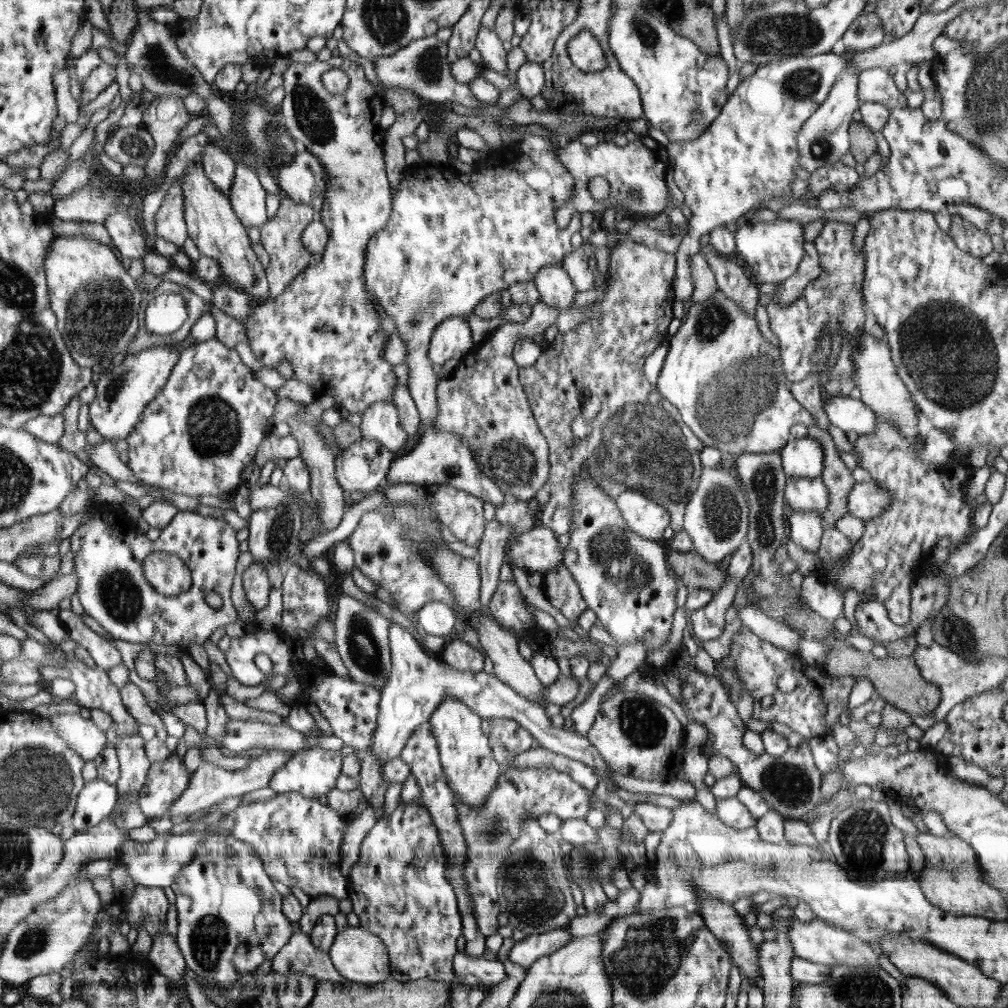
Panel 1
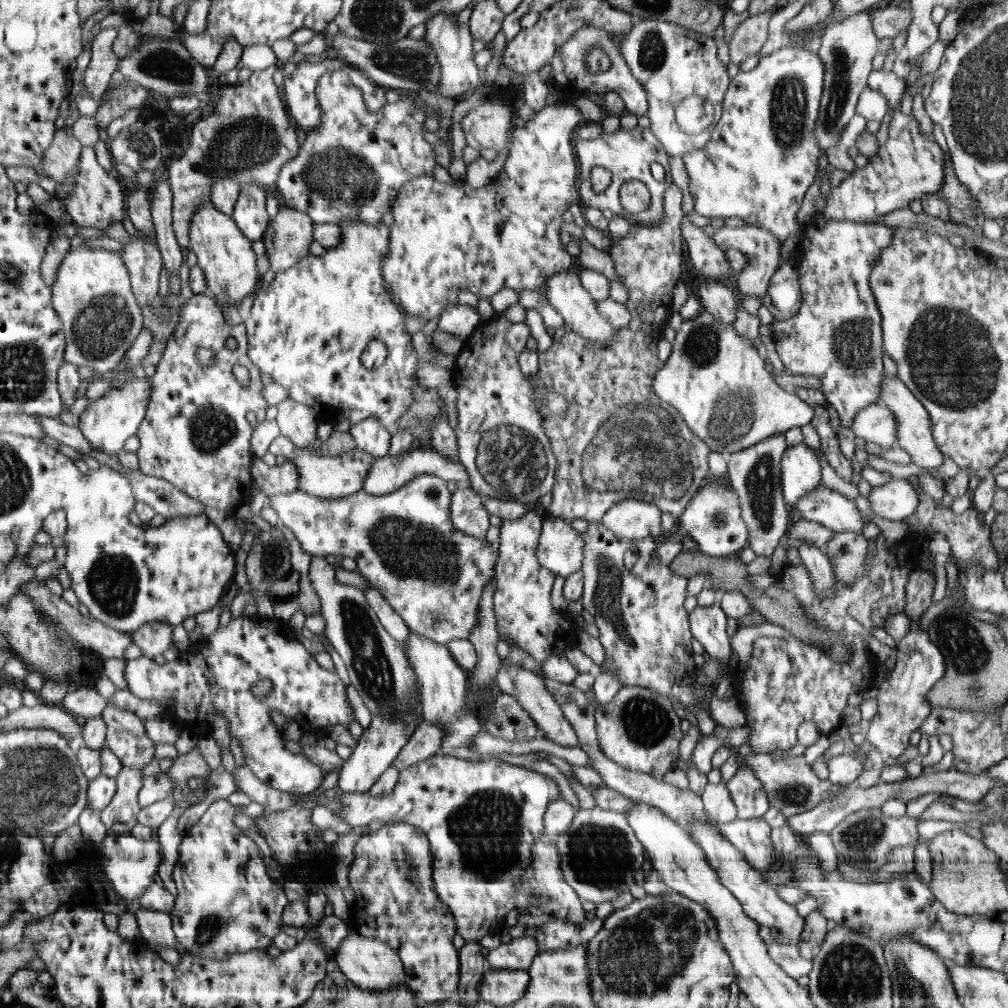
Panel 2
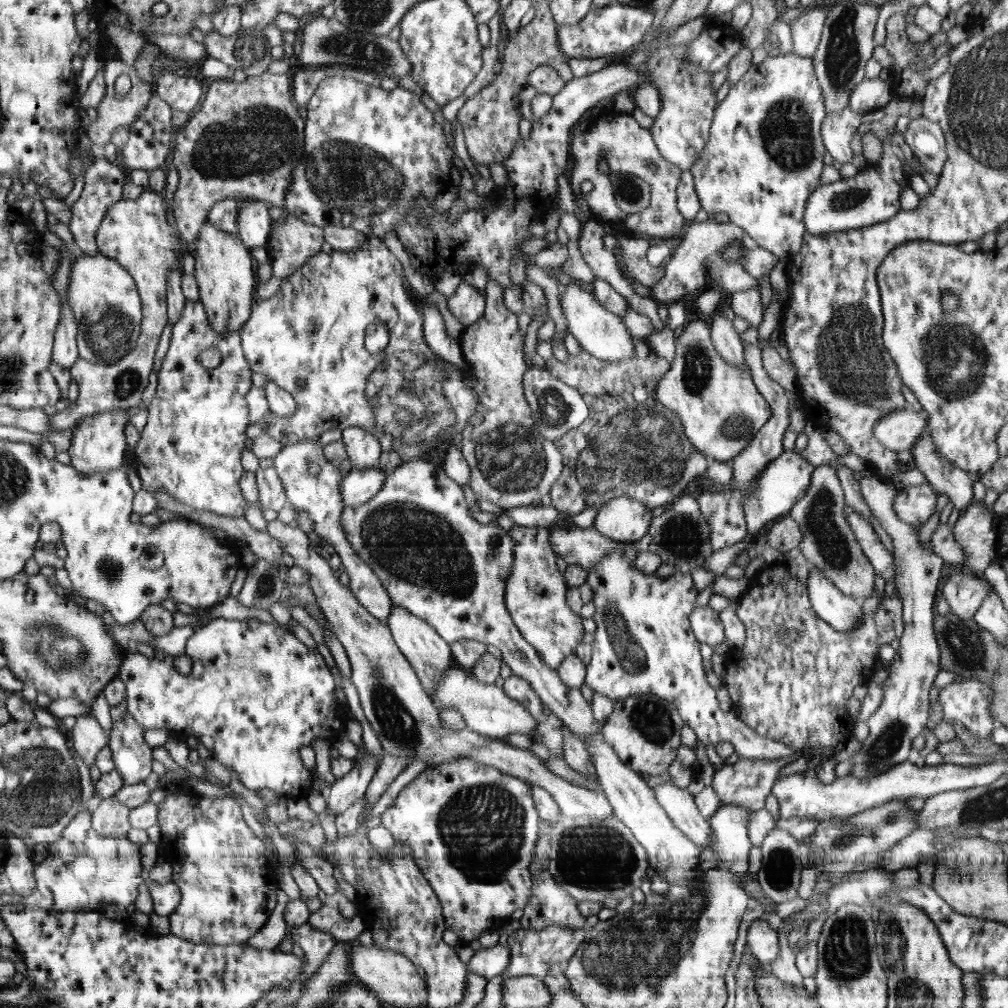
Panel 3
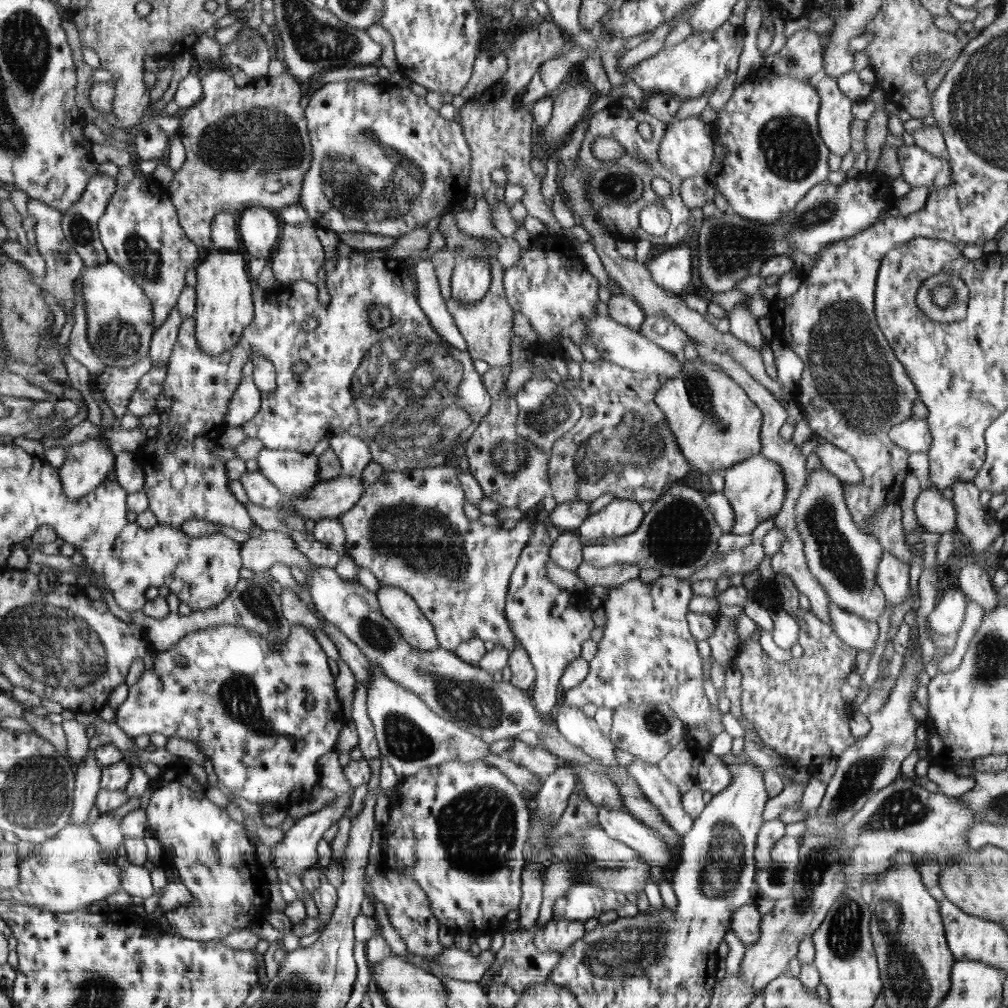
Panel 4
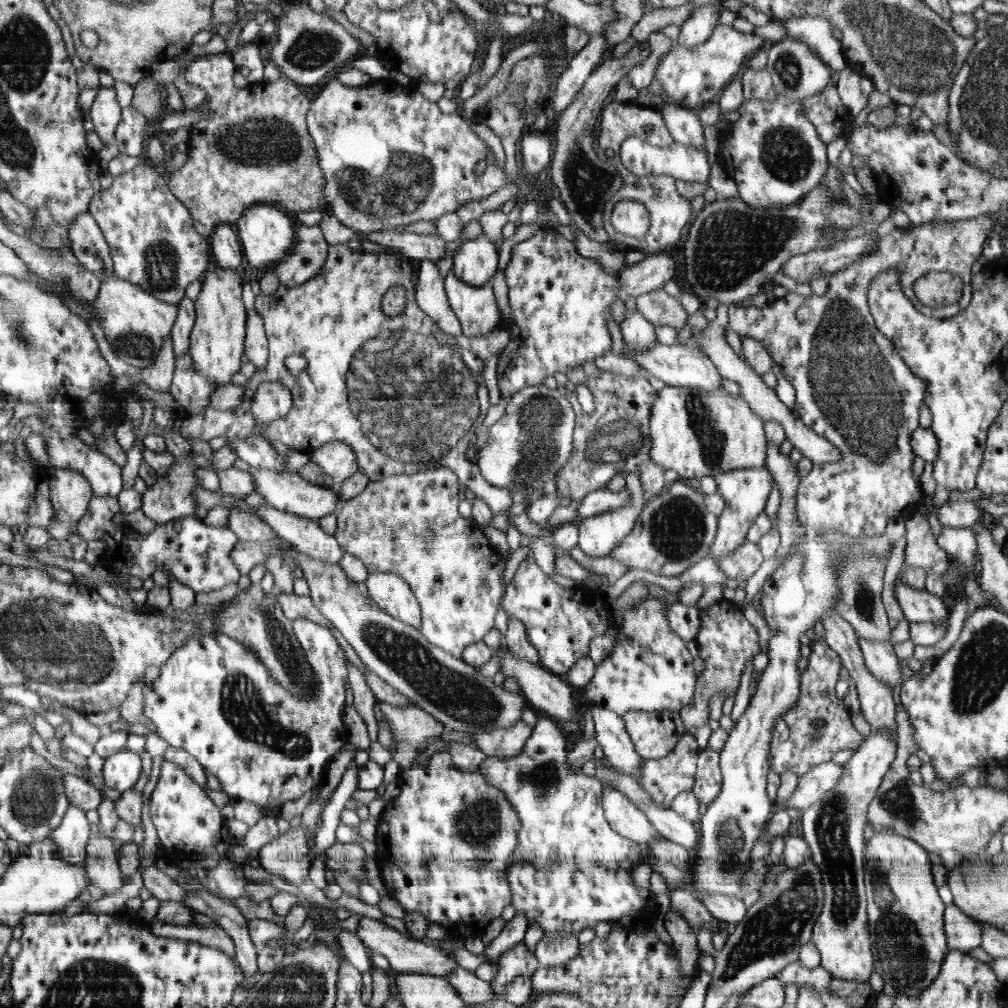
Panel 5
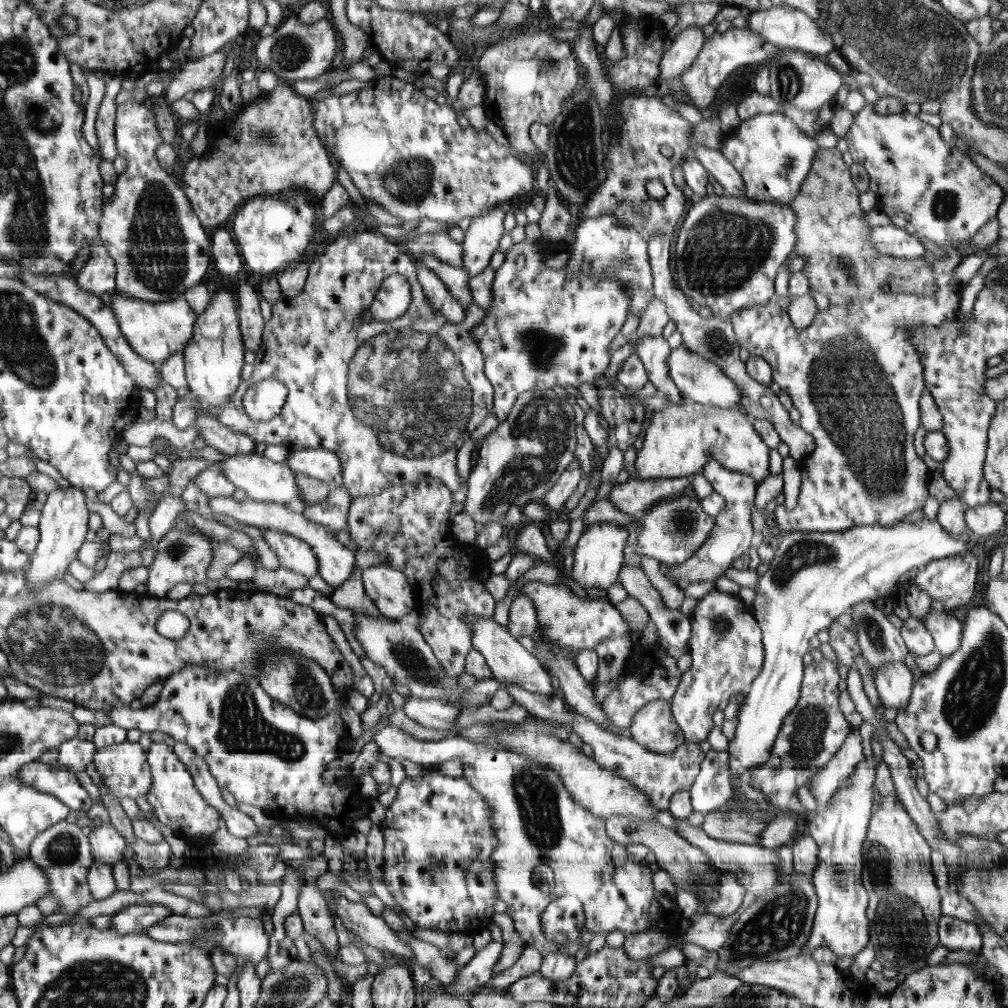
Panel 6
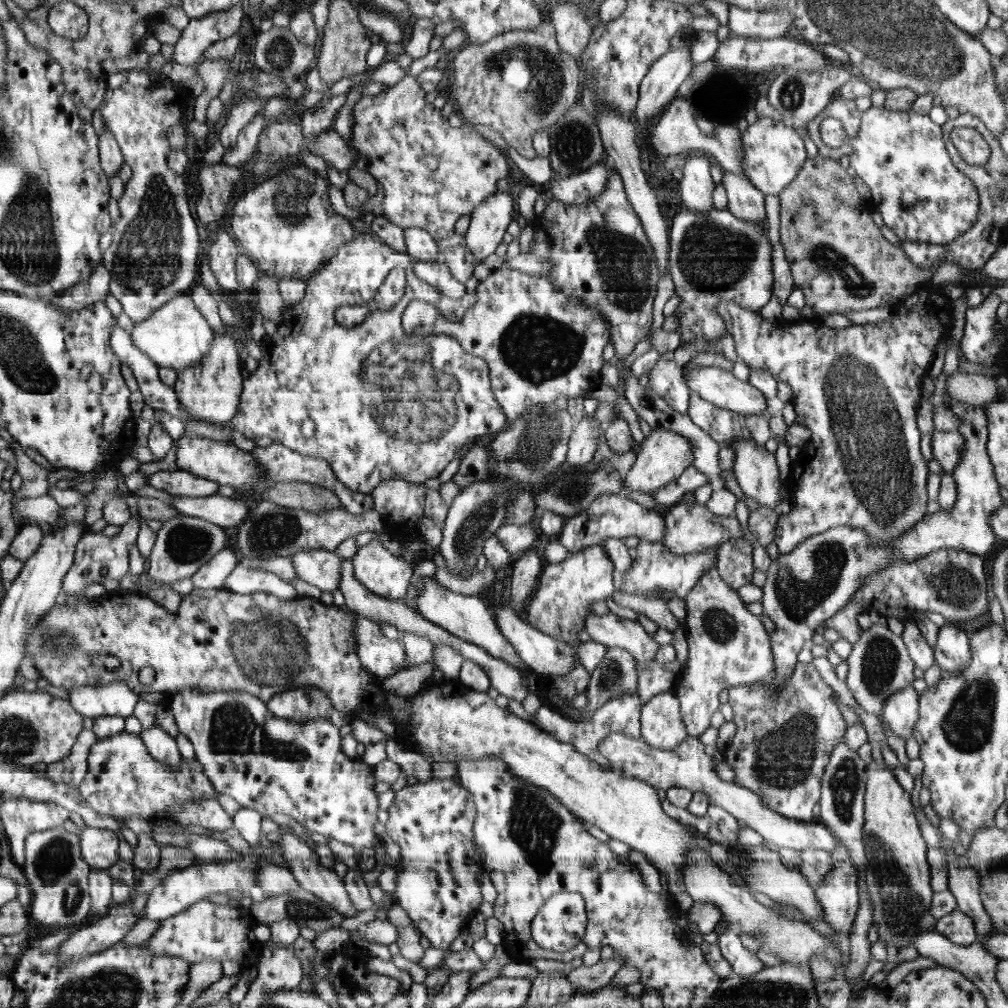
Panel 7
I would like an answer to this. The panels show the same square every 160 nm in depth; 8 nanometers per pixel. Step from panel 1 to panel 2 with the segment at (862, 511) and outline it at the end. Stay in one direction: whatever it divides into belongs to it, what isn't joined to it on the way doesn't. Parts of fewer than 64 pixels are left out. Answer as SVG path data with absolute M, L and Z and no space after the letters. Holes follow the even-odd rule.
M891 479L882 486L874 486L868 497L876 516L904 521L912 517L919 503L914 485L908 479Z

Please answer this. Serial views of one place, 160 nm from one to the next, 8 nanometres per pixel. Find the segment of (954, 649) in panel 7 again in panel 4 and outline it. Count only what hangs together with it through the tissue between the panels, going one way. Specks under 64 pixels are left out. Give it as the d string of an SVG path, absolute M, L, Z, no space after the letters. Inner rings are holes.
M882 550L882 557L878 563L876 584L880 586L886 601L892 607L900 607L912 595L909 568L910 566L907 563L900 563L900 560L889 554L888 551Z

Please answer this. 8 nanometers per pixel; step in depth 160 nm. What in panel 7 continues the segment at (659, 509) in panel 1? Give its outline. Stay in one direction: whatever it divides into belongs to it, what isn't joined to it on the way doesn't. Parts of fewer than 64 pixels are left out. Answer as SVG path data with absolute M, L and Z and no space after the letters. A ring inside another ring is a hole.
M602 544L584 548L558 564L546 563L535 594L528 600L526 620L544 634L560 638L577 649L585 639L587 617L593 614L590 606L606 601L617 589L615 573L615 564Z

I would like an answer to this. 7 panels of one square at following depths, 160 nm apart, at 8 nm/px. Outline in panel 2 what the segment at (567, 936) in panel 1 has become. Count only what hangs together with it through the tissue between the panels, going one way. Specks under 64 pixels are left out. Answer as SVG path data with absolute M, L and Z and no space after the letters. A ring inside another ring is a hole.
M524 936L512 938L510 943L502 943L496 948L489 949L485 958L489 968L494 970L522 969L526 971L538 952L536 940Z

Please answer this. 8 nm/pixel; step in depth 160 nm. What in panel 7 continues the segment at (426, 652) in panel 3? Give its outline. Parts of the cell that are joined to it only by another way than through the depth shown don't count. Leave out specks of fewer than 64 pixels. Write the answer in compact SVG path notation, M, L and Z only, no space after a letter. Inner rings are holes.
M375 538L366 546L360 546L351 560L354 577L367 590L380 598L405 599L414 565L390 554L380 540Z

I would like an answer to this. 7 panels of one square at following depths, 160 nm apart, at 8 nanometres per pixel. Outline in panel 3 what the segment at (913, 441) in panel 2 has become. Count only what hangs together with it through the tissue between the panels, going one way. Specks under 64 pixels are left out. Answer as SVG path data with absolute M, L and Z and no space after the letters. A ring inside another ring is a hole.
M929 426L924 429L910 452L915 460L916 469L920 470L937 492L949 496L953 508L963 512L974 502L974 477L937 453Z

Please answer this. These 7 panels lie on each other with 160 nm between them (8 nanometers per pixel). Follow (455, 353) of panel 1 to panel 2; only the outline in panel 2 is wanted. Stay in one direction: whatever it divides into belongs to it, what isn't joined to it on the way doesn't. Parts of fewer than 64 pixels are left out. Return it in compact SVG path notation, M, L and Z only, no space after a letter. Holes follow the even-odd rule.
M456 304L448 305L438 318L438 329L466 340L480 325L477 308Z

